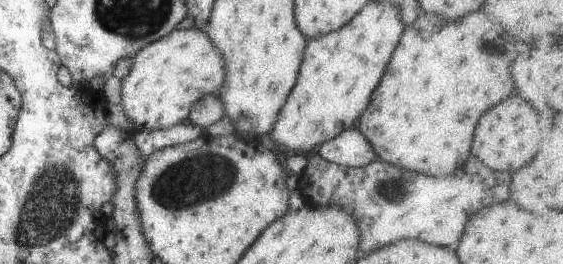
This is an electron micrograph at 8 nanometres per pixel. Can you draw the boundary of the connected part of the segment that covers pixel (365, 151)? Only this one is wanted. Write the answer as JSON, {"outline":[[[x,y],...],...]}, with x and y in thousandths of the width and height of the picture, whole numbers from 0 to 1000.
{"outline":[[[623,481],[563,549],[561,580],[579,610],[627,636],[668,602],[657,538],[638,492]]]}

